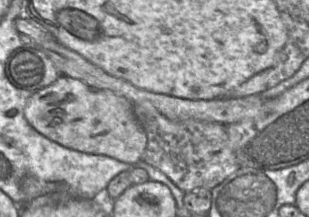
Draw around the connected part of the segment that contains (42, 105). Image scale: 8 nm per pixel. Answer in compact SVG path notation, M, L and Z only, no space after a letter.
M60 75L49 86L34 92L26 102L24 116L37 132L63 147L87 154L105 155L131 165L142 160L147 146L146 132L135 117L133 104L129 100L110 90L93 89L83 81L66 75Z

